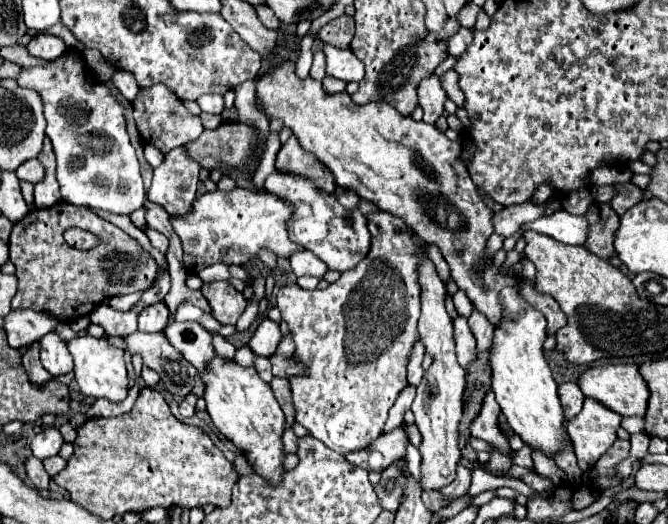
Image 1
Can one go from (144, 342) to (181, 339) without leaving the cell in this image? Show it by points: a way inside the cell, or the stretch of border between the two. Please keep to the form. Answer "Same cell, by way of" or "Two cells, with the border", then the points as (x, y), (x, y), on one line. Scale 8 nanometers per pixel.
Two cells, with the border (163, 332), (168, 341), (182, 354), (182, 357), (185, 357), (186, 361), (197, 369), (198, 376)

